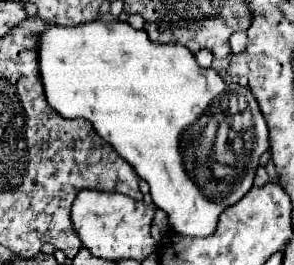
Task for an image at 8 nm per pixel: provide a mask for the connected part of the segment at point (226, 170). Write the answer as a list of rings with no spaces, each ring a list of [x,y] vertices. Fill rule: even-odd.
[[[91,21],[91,23],[81,23],[81,25],[45,23],[43,31],[37,37],[39,37],[39,47],[37,47],[39,73],[41,73],[47,103],[65,119],[77,119],[77,117],[87,119],[93,125],[93,129],[103,139],[107,139],[111,143],[111,147],[115,147],[115,151],[137,171],[137,175],[149,183],[153,203],[169,215],[171,229],[175,229],[177,233],[183,233],[183,235],[193,235],[193,237],[211,235],[215,231],[219,213],[223,209],[231,207],[235,201],[239,201],[253,187],[253,177],[255,177],[255,169],[259,165],[259,157],[261,157],[261,153],[265,153],[269,149],[269,131],[267,131],[267,125],[263,121],[261,109],[259,109],[253,93],[247,87],[241,87],[239,83],[225,83],[219,77],[219,73],[211,67],[209,69],[199,67],[193,53],[183,49],[183,45],[155,45],[153,41],[149,41],[149,37],[143,29],[133,29],[129,23],[123,23],[123,21]],[[223,121],[229,123],[229,137],[225,143],[225,149],[227,149],[225,153],[229,153],[233,157],[233,163],[229,163],[229,159],[223,161],[223,153],[209,147],[209,137],[213,137],[209,133],[215,133]]]

